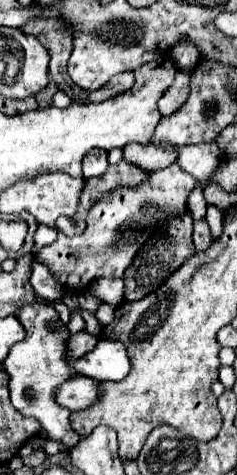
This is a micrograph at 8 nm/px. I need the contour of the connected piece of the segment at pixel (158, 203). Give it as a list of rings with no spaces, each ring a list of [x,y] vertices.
[[[177,163],[167,169],[155,171],[153,179],[145,183],[145,187],[115,191],[113,195],[105,195],[101,203],[93,205],[87,215],[87,229],[79,237],[59,235],[55,243],[39,249],[37,259],[45,263],[51,273],[59,279],[59,283],[69,291],[83,291],[87,283],[99,277],[123,277],[125,267],[133,261],[139,245],[153,233],[155,227],[163,225],[167,215],[175,215],[181,207],[187,207],[187,195],[193,191],[195,179],[185,173]]]

